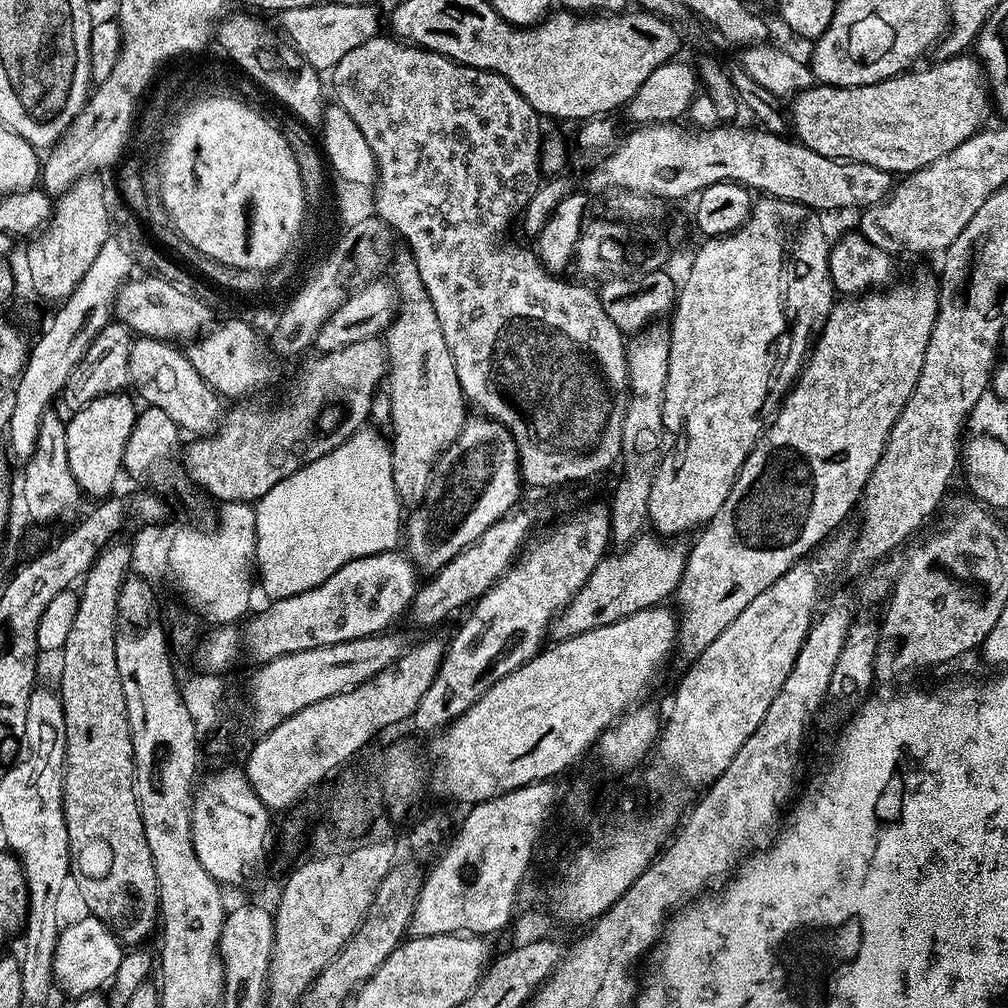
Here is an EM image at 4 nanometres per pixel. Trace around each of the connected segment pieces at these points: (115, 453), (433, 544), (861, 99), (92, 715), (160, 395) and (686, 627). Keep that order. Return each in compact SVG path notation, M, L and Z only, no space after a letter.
M115 392L94 398L94 402L67 417L66 455L70 457L70 474L74 474L74 482L85 497L107 497L111 493L108 491L116 484L116 475L121 475L126 438L130 438L138 411L137 401L129 396Z
M483 414L472 415L465 419L458 438L440 455L432 472L432 484L422 503L411 509L412 517L407 517L402 532L406 555L421 573L435 574L445 568L494 522L517 507L522 477L516 440L506 425Z
M975 55L952 56L949 60L939 59L935 63L929 68L917 67L866 86L843 88L817 83L796 93L790 100L790 128L792 132L796 131L793 132L795 139L814 150L814 154L822 154L831 160L869 164L893 174L916 172L922 166L930 166L930 162L938 162L938 158L950 154L950 150L962 146L966 138L985 127L988 108L990 112L990 88L986 83L985 69Z
M120 543L105 546L90 570L84 573L84 589L78 592L74 626L70 626L70 634L62 649L58 695L66 718L64 817L72 855L71 874L76 878L76 887L82 890L86 898L91 915L107 924L125 945L140 946L155 928L157 931L160 887L156 885L154 858L150 858L150 846L146 846L142 814L136 797L134 742L126 714L126 698L122 695L122 678L118 678L118 658L114 658L118 594L131 569L130 547L127 543Z
M137 335L132 341L132 349L130 350L130 374L128 375L131 387L136 387L135 395L139 397L143 403L150 408L163 410L170 418L174 418L174 422L185 433L196 432L197 437L207 436L216 431L216 425L222 419L222 403L221 397L204 381L202 374L198 374L198 370L194 370L194 366L190 366L187 355L183 351L180 352L175 343L167 340L156 340L152 336Z
M920 276L917 280L910 281L909 284L898 284L889 287L887 291L869 290L855 298L840 298L833 303L824 327L815 337L814 343L816 345L813 346L808 361L806 359L803 361L800 375L795 377L793 384L796 385L789 390L788 396L786 392L786 395L781 399L780 407L776 409L770 423L756 439L756 445L750 450L746 462L742 462L742 470L734 478L730 494L726 494L726 502L722 502L722 510L718 510L718 514L714 514L714 518L699 529L698 535L700 537L690 544L688 561L684 567L680 585L674 593L674 601L676 600L677 604L675 607L678 609L676 648L678 656L680 652L684 662L691 662L699 658L702 650L706 646L710 646L710 642L714 642L714 638L718 638L718 634L722 634L722 630L726 630L726 626L730 626L730 622L734 622L734 618L738 618L738 614L742 614L742 610L746 610L746 606L750 606L750 602L754 602L754 598L758 598L758 594L762 594L767 588L774 586L774 582L778 582L778 578L782 578L782 574L786 574L786 570L790 570L797 562L825 543L835 533L832 531L851 512L853 515L854 509L859 505L860 498L864 495L866 482L870 478L874 466L878 466L880 456L884 453L884 443L888 440L890 430L902 414L902 410L918 382L918 374L922 370L922 358L926 358L926 342L930 342L930 334L934 330L934 322L940 305L940 289L933 277L931 280L928 276Z

